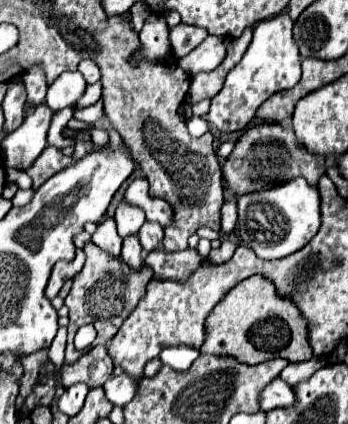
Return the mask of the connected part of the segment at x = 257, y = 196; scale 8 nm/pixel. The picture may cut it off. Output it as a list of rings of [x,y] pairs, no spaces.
[[[297,177],[281,187],[249,193],[237,199],[239,219],[237,229],[245,245],[249,245],[259,259],[281,259],[305,247],[321,227],[321,195],[305,179]]]

